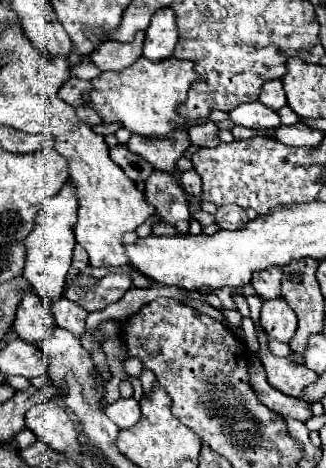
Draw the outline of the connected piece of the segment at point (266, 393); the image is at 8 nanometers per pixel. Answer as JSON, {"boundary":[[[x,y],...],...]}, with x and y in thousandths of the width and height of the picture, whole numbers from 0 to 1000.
{"boundary":[[[773,767],[761,780],[761,801],[767,801],[767,827],[779,831],[785,848],[834,878],[859,882],[859,887],[890,887],[902,895],[939,900],[939,891],[951,895],[951,865],[914,848],[890,848],[859,840],[853,831],[840,831],[834,823],[822,823],[816,814],[816,797],[804,788],[804,780]]]}

